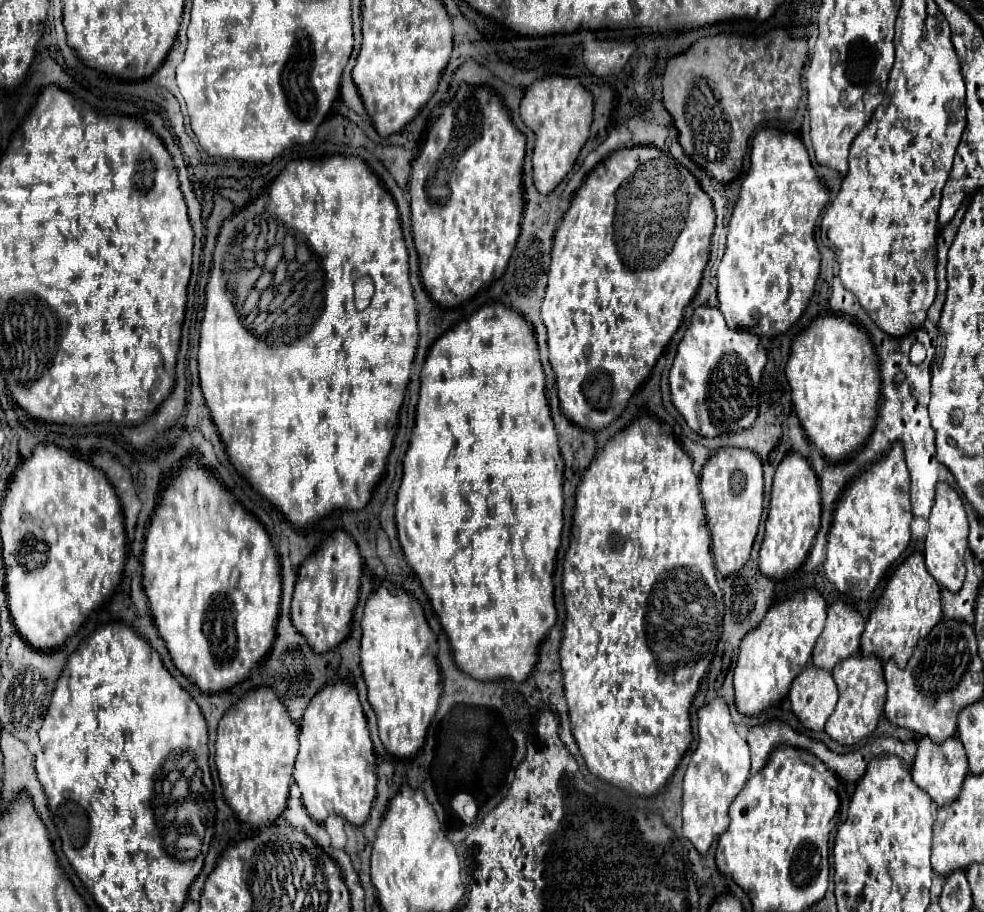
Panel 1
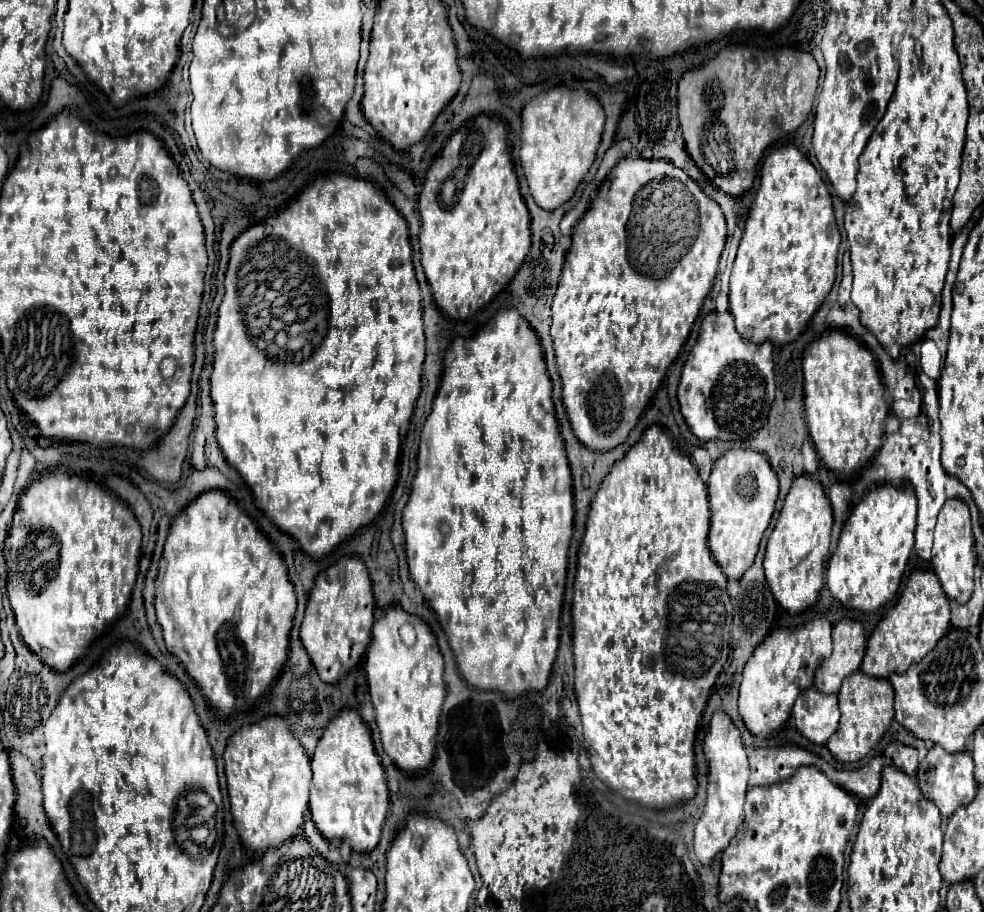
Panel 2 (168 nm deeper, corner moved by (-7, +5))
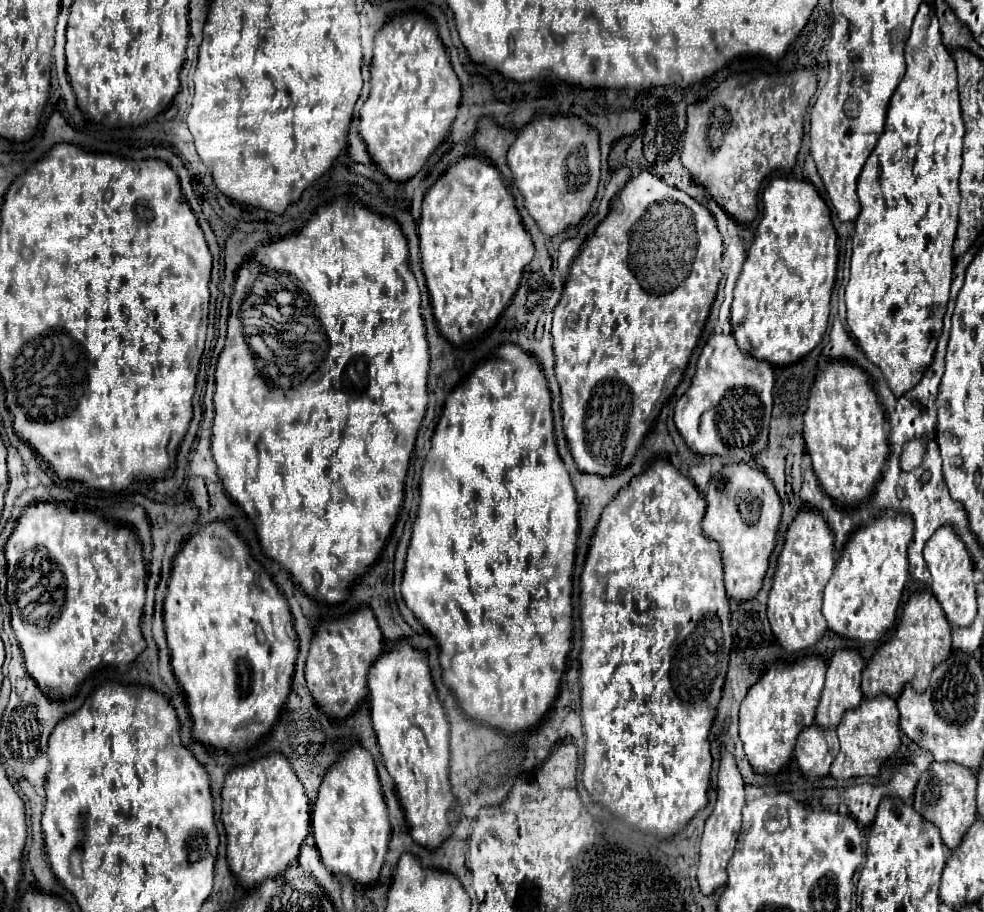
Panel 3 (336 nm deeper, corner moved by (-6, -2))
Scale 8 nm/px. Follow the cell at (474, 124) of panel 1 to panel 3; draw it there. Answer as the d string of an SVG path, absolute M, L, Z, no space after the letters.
M461 156L455 160L427 190L417 230L421 266L439 330L451 344L469 342L477 334L489 330L497 322L499 314L509 306L515 290L519 288L521 272L535 252L531 236L521 224L515 200L509 194L499 170L481 156Z

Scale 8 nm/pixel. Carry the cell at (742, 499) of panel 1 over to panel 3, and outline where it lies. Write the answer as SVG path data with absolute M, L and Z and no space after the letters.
M727 464L717 472L707 488L707 514L703 532L709 540L721 546L723 582L729 598L753 598L769 568L769 554L775 546L777 526L781 520L781 500L765 470L747 464Z

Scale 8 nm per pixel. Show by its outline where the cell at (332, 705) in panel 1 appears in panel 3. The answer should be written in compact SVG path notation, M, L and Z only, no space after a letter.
M353 744L353 748L333 764L333 770L325 774L313 804L311 830L329 872L343 874L357 884L377 882L385 862L391 824L373 758L361 744Z

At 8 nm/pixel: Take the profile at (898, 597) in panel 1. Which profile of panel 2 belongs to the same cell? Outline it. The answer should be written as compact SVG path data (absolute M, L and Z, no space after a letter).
M914 571L906 587L894 605L886 613L886 617L876 625L874 633L870 635L868 649L862 661L860 671L878 677L878 679L888 679L890 673L904 673L908 667L914 663L920 663L922 657L926 657L936 643L948 633L950 629L950 601L940 587L940 581L932 571Z

